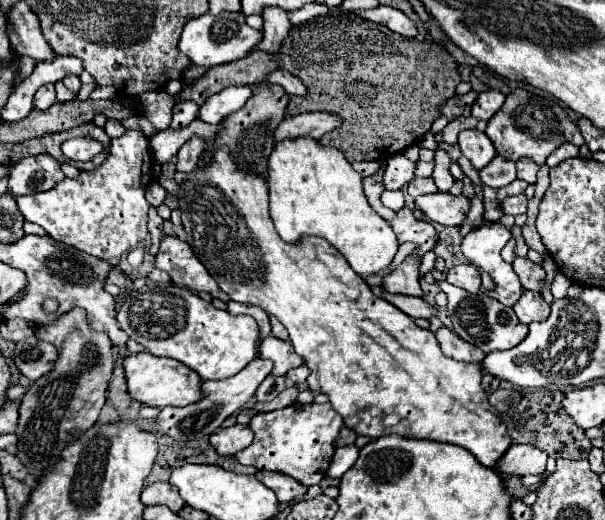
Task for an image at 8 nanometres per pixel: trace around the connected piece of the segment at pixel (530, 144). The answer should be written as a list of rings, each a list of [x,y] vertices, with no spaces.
[[[525,88],[511,90],[511,94],[507,96],[501,110],[489,120],[485,134],[491,138],[491,142],[495,144],[497,152],[503,158],[519,160],[519,158],[527,156],[533,162],[537,162],[539,166],[543,166],[545,158],[565,142],[571,142],[575,146],[585,144],[579,128],[571,122],[565,108],[559,106],[557,100],[537,96]]]

